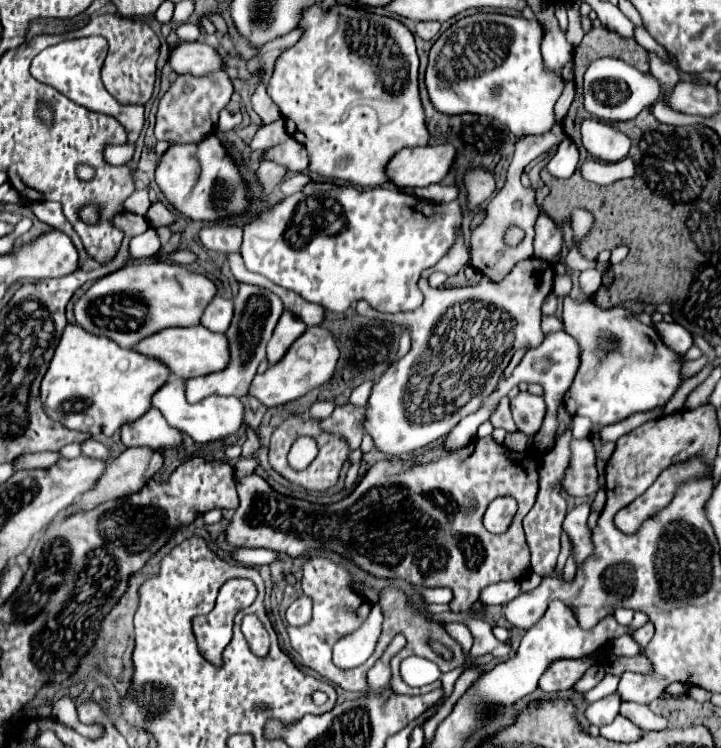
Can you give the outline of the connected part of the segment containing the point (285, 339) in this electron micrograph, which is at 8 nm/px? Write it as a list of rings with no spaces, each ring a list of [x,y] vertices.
[[[284,310],[276,324],[274,336],[268,342],[268,362],[272,364],[272,362],[280,360],[286,354],[286,348],[290,348],[290,344],[298,336],[302,336],[304,330],[306,330],[306,324],[302,320],[298,320],[298,316],[294,316],[292,312]]]

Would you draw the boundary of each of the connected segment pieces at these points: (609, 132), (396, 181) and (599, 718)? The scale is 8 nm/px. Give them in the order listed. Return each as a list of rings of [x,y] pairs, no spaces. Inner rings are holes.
[[[588,118],[582,122],[582,144],[594,158],[606,162],[622,160],[628,155],[632,145],[626,134],[610,128],[606,122],[596,118]]]
[[[450,144],[402,148],[386,164],[386,176],[398,188],[438,184],[448,174],[454,154]]]
[[[618,692],[614,694],[608,694],[606,698],[598,700],[598,702],[592,702],[586,710],[586,718],[590,724],[594,726],[604,726],[604,724],[610,724],[616,716],[618,716],[618,708],[620,708],[620,696]]]

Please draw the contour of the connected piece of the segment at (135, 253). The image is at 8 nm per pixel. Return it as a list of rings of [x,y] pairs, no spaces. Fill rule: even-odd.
[[[152,226],[144,234],[132,238],[132,242],[130,242],[130,254],[136,260],[148,258],[148,256],[156,254],[158,250],[160,250],[160,238]]]

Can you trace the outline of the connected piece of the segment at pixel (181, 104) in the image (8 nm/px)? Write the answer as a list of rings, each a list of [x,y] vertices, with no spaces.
[[[220,68],[218,72],[208,72],[204,76],[178,76],[168,92],[160,98],[154,126],[156,140],[200,144],[208,136],[214,136],[218,132],[218,112],[230,102],[232,92],[232,80],[228,78],[224,68]]]

